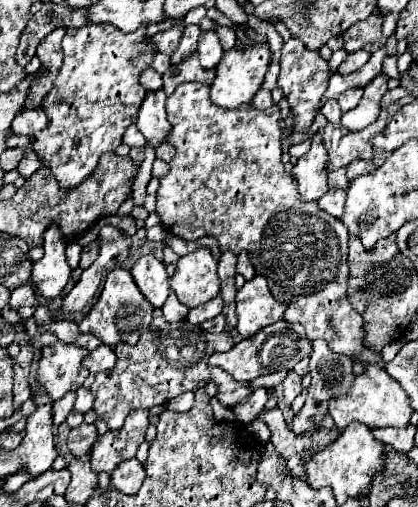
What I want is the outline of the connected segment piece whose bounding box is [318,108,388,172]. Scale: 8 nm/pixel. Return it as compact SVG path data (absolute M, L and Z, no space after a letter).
M381 109L375 122L360 132L350 132L341 125L327 124L318 130L328 150L328 172L346 168L354 160L372 160L373 146L368 142L370 135L376 135L388 124L388 110Z

